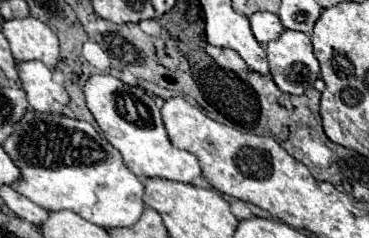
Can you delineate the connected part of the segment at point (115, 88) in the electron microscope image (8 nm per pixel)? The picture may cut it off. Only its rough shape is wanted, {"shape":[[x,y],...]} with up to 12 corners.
{"shape":[[94,74],[84,98],[136,176],[194,182],[140,86]]}

